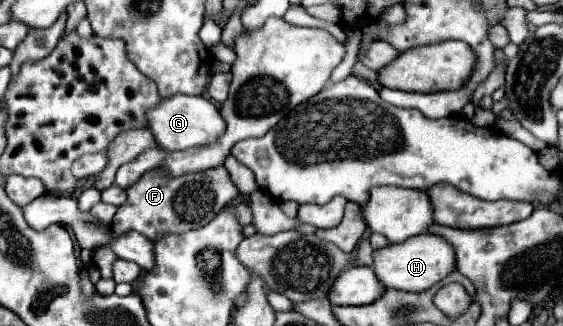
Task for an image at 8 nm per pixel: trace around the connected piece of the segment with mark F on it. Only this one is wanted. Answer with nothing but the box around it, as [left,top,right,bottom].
[111,165,239,241]

